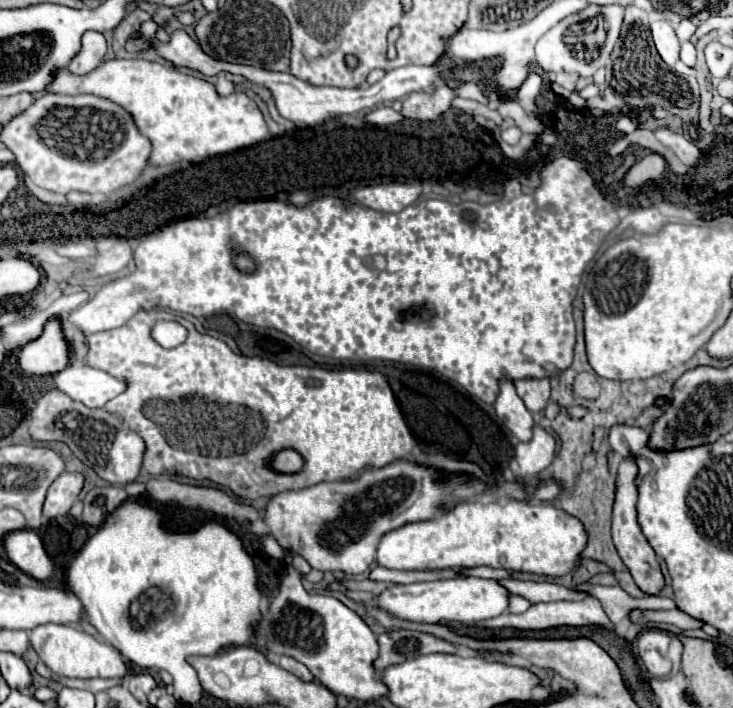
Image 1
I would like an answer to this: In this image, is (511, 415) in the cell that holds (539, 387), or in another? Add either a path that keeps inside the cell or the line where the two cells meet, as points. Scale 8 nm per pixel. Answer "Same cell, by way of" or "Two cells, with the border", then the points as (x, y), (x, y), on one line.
Two cells, with the border (513, 381), (518, 396), (526, 405), (526, 408), (533, 413)

